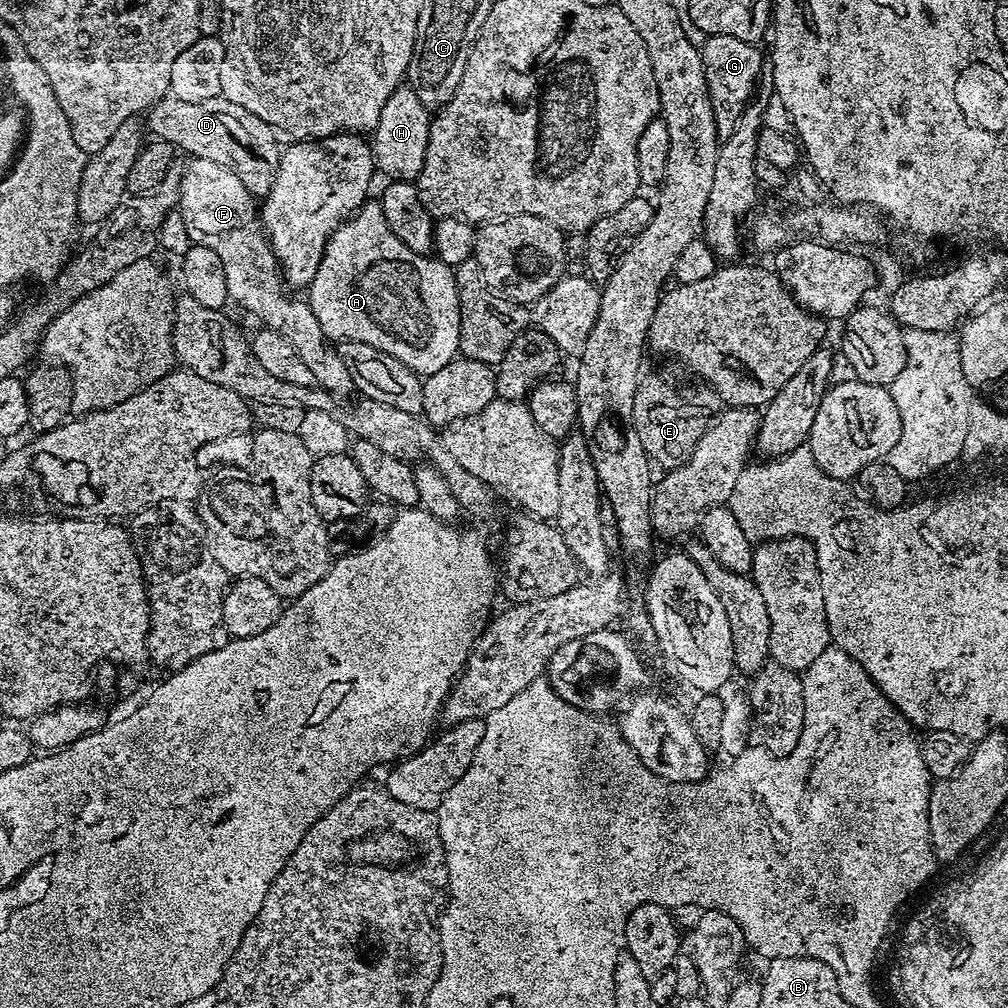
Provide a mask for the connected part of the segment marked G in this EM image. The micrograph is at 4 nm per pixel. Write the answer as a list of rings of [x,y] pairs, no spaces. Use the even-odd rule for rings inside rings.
[[[709,36],[699,45],[702,66],[706,74],[706,86],[714,110],[717,137],[723,138],[734,134],[734,126],[744,108],[752,99],[758,85],[760,74],[766,68],[766,56],[757,45],[741,42],[739,38],[729,36]]]

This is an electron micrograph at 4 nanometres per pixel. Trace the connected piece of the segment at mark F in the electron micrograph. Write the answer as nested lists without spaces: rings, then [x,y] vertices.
[[[195,158],[187,161],[188,169],[180,176],[178,183],[178,211],[182,221],[186,224],[186,232],[192,244],[206,246],[206,250],[214,250],[218,254],[218,259],[222,261],[222,270],[226,270],[226,290],[229,301],[240,308],[245,308],[252,316],[257,316],[259,322],[265,328],[273,328],[278,334],[282,334],[298,350],[302,362],[306,362],[306,367],[310,369],[313,381],[319,387],[326,389],[334,398],[340,396],[353,395],[356,392],[356,383],[346,370],[346,362],[342,362],[339,351],[330,343],[324,335],[322,326],[318,326],[318,318],[314,318],[312,307],[307,299],[300,300],[290,291],[286,283],[285,273],[280,267],[280,261],[272,253],[272,245],[268,243],[268,233],[264,231],[264,225],[260,223],[258,215],[258,204],[242,186],[242,182],[226,166],[218,166],[218,162],[209,160],[197,160]]]

